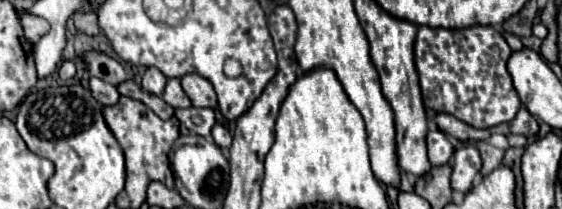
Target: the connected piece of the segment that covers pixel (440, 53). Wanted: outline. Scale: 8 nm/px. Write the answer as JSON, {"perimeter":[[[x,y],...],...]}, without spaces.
{"perimeter":[[[420,26],[414,54],[426,108],[452,114],[474,128],[490,128],[510,122],[516,116],[520,98],[506,70],[512,50],[498,28],[472,26],[464,30],[444,30]]]}

